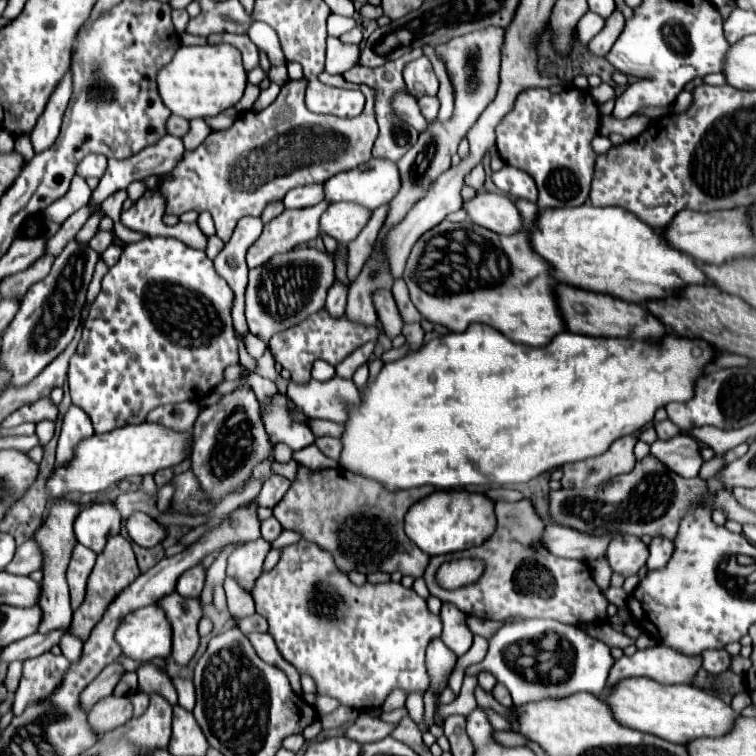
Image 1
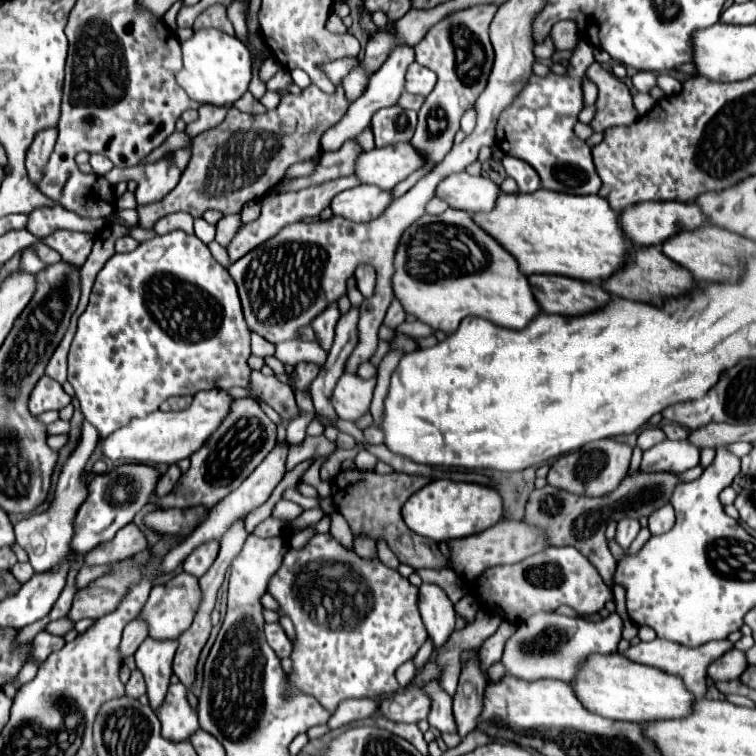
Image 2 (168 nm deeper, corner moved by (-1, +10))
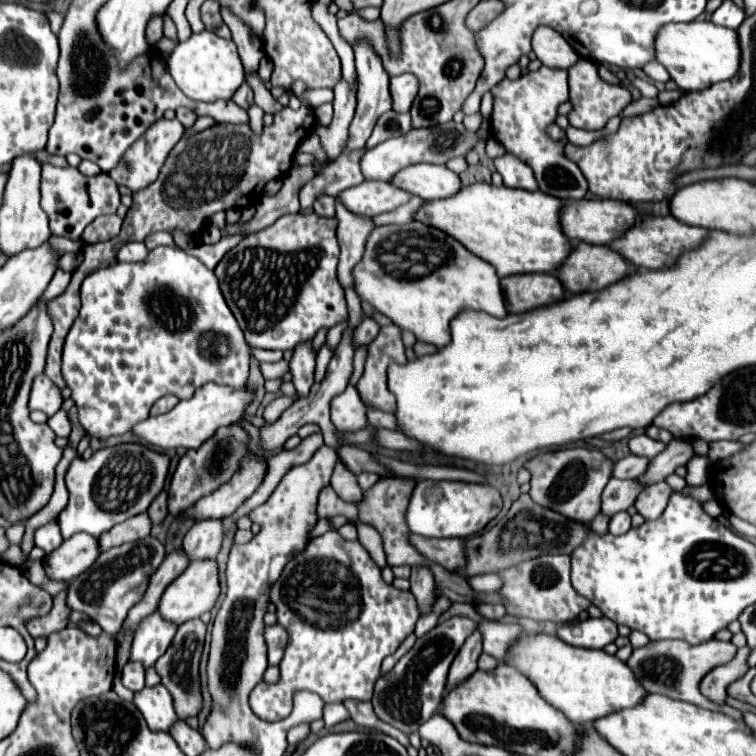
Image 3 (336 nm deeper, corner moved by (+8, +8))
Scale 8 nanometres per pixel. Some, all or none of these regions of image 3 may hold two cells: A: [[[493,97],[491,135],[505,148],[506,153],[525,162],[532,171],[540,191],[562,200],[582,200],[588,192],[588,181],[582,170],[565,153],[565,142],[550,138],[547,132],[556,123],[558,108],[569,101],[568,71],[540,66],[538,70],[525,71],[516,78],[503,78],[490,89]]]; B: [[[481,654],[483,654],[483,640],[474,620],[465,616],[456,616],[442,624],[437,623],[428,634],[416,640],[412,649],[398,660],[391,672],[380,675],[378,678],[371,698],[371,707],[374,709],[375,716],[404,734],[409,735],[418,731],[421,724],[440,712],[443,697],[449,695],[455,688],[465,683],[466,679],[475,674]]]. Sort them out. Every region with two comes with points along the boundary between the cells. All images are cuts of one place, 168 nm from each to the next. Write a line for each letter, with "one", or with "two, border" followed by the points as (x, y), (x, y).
A: one
B: two, border (476, 628), (456, 652), (449, 666), (444, 687), (445, 694)

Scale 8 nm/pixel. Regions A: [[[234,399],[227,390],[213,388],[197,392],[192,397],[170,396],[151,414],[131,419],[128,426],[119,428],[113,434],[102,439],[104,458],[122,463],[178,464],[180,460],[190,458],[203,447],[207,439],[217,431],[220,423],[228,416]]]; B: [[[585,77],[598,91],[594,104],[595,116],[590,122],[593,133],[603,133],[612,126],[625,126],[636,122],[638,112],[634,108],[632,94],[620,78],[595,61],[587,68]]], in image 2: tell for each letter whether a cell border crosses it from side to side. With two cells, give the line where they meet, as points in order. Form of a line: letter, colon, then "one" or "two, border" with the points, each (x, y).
A: two, border (192, 397), (190, 404), (182, 409), (160, 409)
B: one

